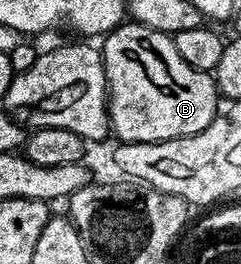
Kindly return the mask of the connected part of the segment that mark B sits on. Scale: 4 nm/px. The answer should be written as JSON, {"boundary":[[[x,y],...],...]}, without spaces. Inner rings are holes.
{"boundary":[[[134,20],[124,21],[115,27],[110,34],[106,35],[101,42],[101,53],[103,55],[103,67],[105,68],[105,76],[107,77],[107,97],[109,99],[109,113],[111,115],[110,133],[119,137],[120,143],[125,142],[164,142],[165,140],[173,140],[174,138],[184,138],[185,136],[193,136],[199,134],[209,123],[220,113],[221,95],[217,87],[215,87],[214,77],[208,71],[198,70],[189,64],[185,64],[185,60],[181,60],[181,52],[177,52],[175,40],[172,35],[162,34],[148,26],[142,26],[141,23]]]}

